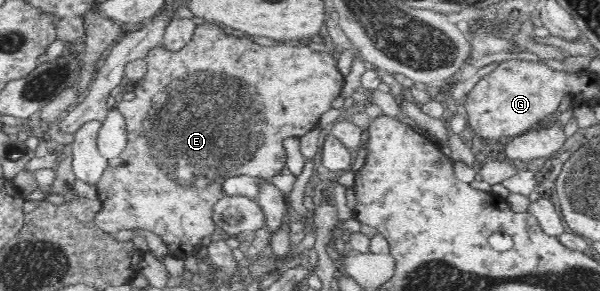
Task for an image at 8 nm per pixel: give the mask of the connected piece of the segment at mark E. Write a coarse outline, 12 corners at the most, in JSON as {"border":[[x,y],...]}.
{"border":[[195,20],[116,105],[96,226],[183,259],[220,178],[273,179],[336,57]]}

